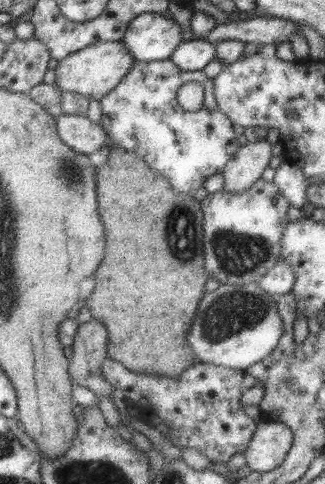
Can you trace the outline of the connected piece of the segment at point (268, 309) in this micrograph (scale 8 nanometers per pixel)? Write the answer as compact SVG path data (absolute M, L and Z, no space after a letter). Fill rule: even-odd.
M255 282L241 285L219 284L216 289L200 297L185 341L199 362L218 363L221 367L244 371L273 350L280 338L282 321L277 315L275 299L276 295L265 293Z

